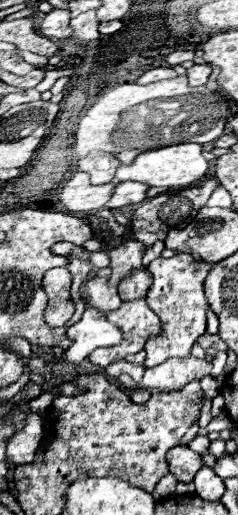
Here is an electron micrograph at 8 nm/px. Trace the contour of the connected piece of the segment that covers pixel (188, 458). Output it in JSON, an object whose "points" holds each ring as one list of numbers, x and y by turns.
{"points":[[178,445,178,447,174,447,172,451,168,451,166,461,168,461,170,473,172,473,178,481,182,481,182,483,190,483,190,481,194,479,194,475,198,473,198,469,202,467,200,455,194,453,192,449,184,447,184,445]]}

